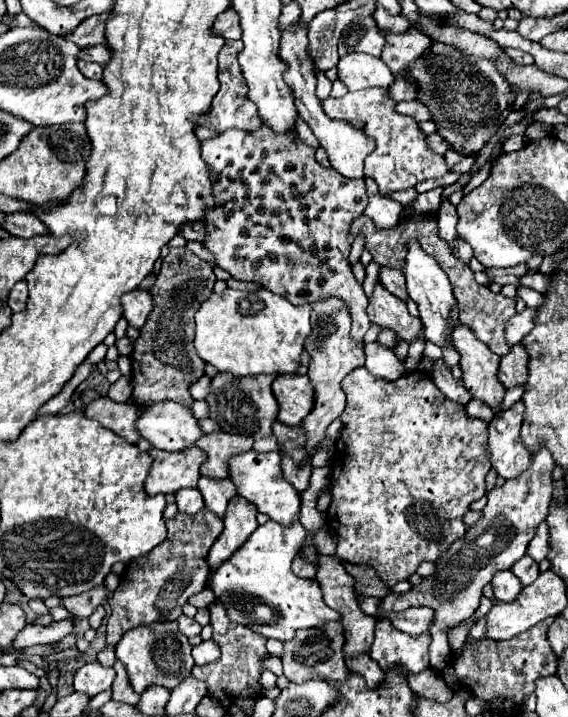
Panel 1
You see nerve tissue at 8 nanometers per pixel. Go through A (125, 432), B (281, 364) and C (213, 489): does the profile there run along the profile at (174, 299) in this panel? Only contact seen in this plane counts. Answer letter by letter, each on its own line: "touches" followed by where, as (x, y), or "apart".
A: touches (135, 404)
B: touches (194, 330)
C: apart

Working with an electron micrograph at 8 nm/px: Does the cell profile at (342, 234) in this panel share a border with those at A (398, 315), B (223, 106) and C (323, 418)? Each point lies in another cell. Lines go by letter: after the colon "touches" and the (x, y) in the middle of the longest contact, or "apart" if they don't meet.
A: touches (367, 313)
B: touches (229, 129)
C: touches (348, 313)

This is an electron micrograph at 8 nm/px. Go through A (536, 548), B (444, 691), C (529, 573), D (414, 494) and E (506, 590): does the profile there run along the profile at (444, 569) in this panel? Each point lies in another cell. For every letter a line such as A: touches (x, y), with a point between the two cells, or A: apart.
A: touches (534, 536)
B: touches (435, 670)
C: touches (518, 560)
D: touches (452, 543)
E: touches (498, 571)

